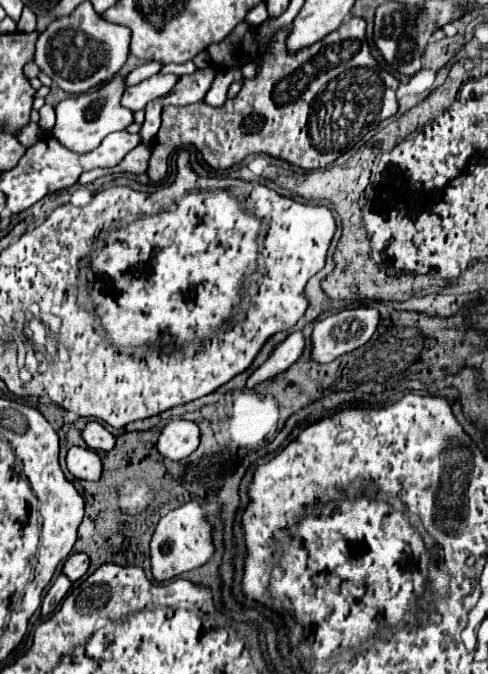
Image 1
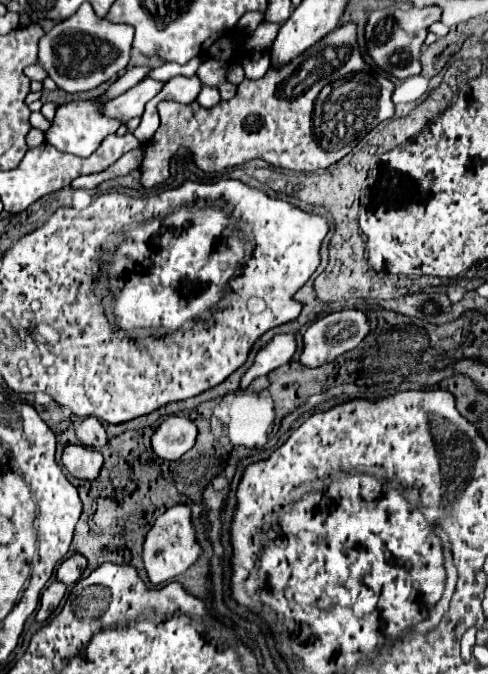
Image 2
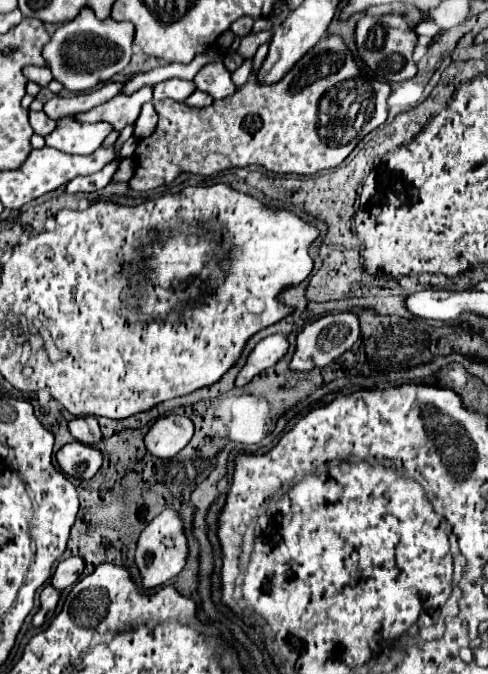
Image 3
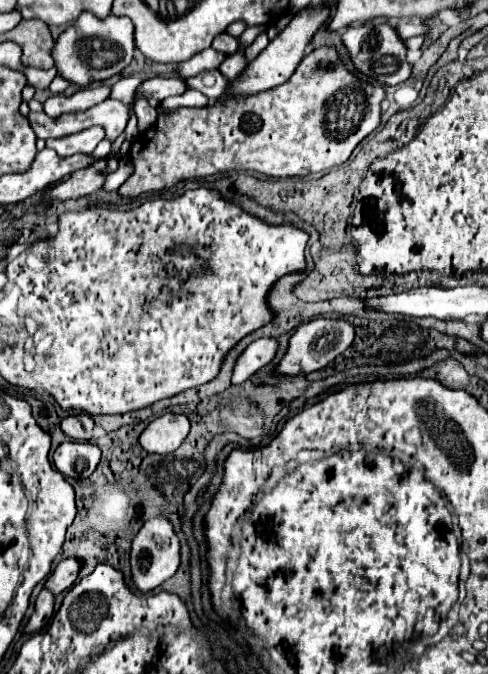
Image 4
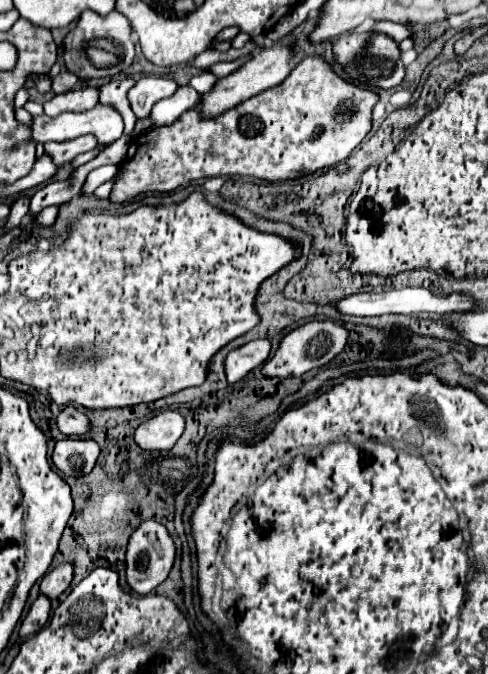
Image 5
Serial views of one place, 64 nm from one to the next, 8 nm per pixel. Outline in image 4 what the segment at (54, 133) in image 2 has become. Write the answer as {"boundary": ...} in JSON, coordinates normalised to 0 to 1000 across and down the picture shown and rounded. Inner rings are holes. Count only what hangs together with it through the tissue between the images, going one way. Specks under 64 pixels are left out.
{"boundary":[[[189,187],[176,196],[160,196],[131,205],[107,205],[94,211],[94,217],[111,220],[115,228],[127,234],[127,231],[148,231],[148,228],[184,228],[209,205],[213,205],[213,193]]]}

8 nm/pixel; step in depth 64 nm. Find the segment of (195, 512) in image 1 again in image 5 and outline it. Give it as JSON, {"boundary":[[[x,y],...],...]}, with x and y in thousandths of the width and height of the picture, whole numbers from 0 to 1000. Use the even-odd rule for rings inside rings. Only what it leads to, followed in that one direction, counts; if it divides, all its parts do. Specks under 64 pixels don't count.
{"boundary":[[[316,772],[291,774],[266,795],[262,813],[258,813],[258,864],[279,881],[307,881],[328,864],[340,861],[352,837],[357,837],[357,804],[340,786],[336,777],[324,777]]]}

